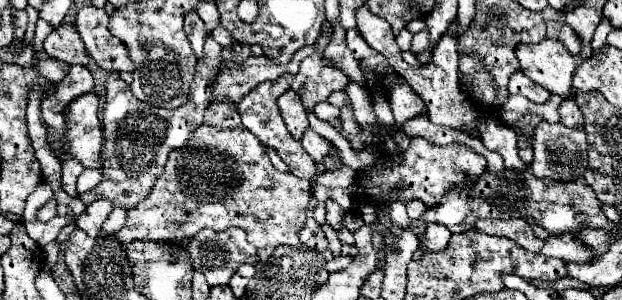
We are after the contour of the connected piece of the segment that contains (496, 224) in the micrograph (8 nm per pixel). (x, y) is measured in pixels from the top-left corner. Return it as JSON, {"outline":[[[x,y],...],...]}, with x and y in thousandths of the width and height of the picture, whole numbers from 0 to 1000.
{"outline":[[[770,730],[764,743],[764,763],[783,783],[799,783],[799,790],[815,790],[828,810],[834,810],[844,837],[850,843],[867,843],[867,830],[873,823],[873,797],[860,790],[860,777],[854,770],[854,750],[844,730],[818,730],[818,737],[805,737],[805,730]]]}

